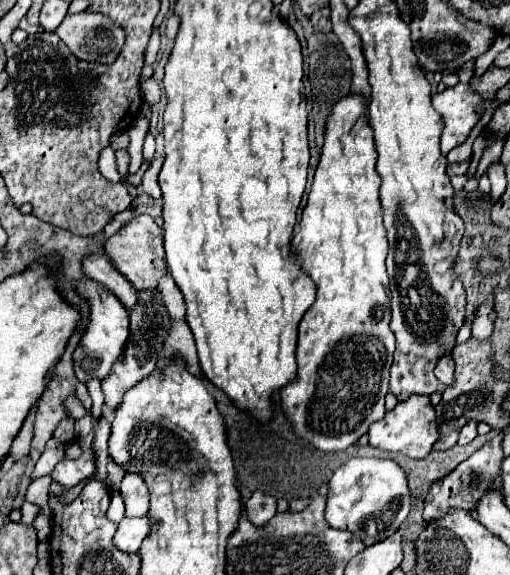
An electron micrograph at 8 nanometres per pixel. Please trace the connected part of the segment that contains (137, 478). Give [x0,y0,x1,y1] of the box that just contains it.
[119,473,149,517]

